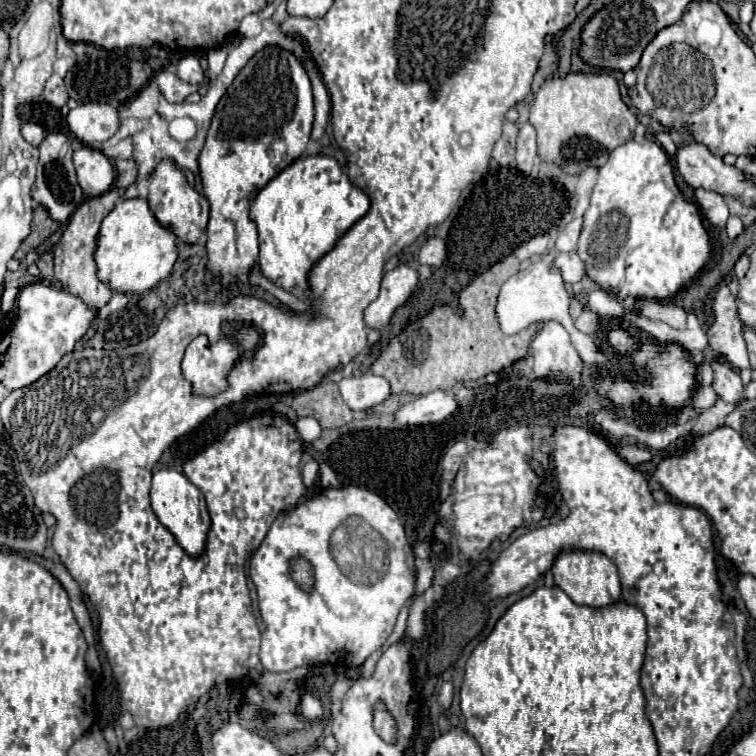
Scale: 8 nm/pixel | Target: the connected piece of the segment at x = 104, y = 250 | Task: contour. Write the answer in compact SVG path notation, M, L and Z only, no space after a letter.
M135 198L135 200L121 200L101 222L99 228L99 244L95 248L95 264L97 264L97 276L101 282L105 282L113 292L121 294L143 294L151 288L155 288L159 282L163 282L177 260L177 246L175 246L175 234L161 226L153 212L149 210L147 200Z

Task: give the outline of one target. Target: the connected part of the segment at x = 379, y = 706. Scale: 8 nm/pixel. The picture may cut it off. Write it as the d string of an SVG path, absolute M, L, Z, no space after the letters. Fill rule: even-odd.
M378 701L373 708L373 728L379 732L379 736L391 744L399 738L399 730L395 728L395 718L391 712L387 712L387 706L382 701Z

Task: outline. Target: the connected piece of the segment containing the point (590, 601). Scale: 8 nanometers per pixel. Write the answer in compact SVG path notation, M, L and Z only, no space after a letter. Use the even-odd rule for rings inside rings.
M573 550L573 552L563 552L557 556L551 574L555 578L555 584L575 602L581 606L591 606L591 608L605 608L621 600L621 584L617 576L615 564L603 556L601 552L583 552L583 550Z

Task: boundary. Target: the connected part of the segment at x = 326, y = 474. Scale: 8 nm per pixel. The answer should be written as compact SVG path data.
M321 464L321 486L323 488L339 488L339 480L335 478L329 464Z

